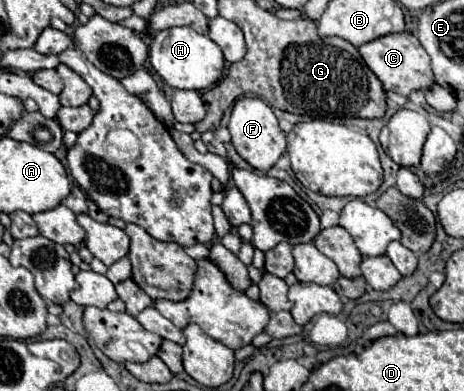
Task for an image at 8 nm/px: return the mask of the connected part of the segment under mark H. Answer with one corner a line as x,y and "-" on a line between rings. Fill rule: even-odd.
171,27
157,31
149,45
149,61
169,87
193,89
193,91
213,87
221,79
225,67
225,57
219,45
191,27

